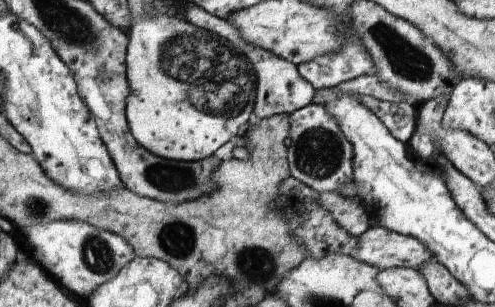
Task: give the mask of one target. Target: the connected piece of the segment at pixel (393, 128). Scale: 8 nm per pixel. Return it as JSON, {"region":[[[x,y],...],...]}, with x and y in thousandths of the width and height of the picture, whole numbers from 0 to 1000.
{"region":[[[743,309],[725,319],[774,397],[790,443],[822,479],[838,433],[842,345],[818,332],[770,329]]]}

